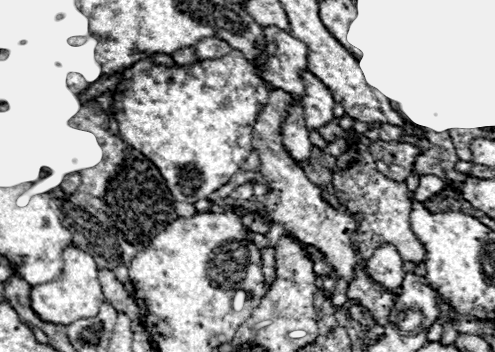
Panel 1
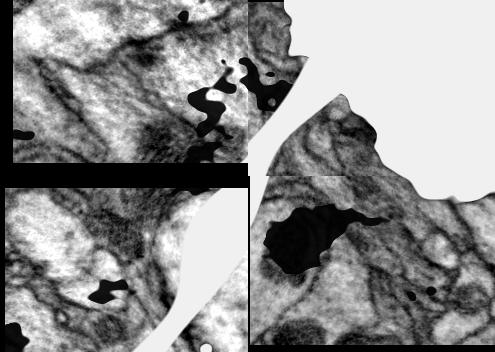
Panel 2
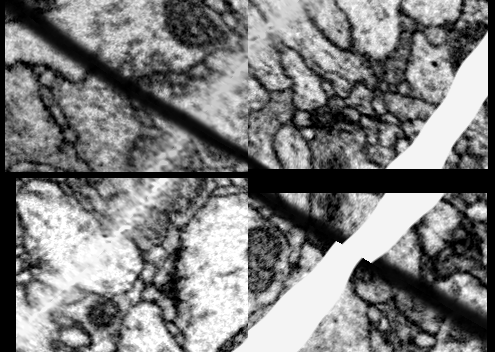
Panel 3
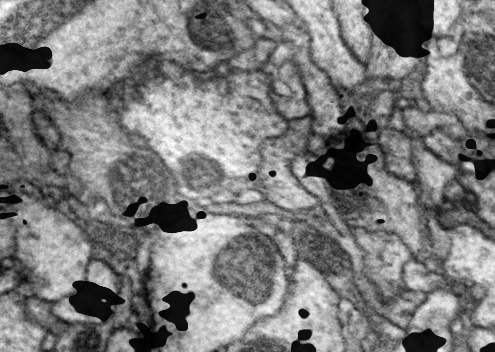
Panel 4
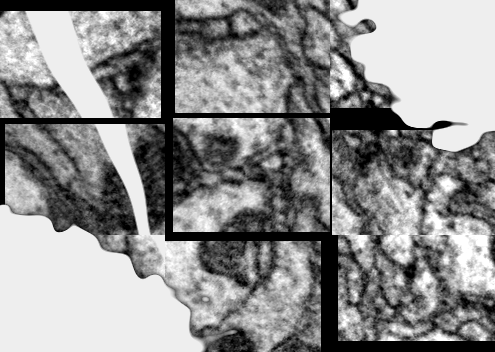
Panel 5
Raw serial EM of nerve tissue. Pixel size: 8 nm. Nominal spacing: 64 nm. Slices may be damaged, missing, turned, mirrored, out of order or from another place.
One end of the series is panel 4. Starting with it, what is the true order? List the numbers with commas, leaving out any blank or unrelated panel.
4, 3, 2, 1, 5

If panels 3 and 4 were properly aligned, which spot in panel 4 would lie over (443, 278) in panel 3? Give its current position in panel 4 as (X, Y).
(447, 228)

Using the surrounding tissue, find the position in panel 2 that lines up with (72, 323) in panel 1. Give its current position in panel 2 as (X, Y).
(94, 309)

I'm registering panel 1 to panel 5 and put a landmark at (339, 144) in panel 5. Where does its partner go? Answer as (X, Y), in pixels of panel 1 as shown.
(315, 153)

